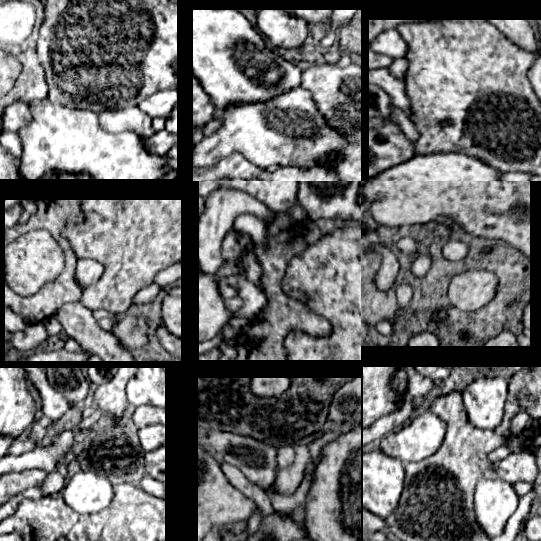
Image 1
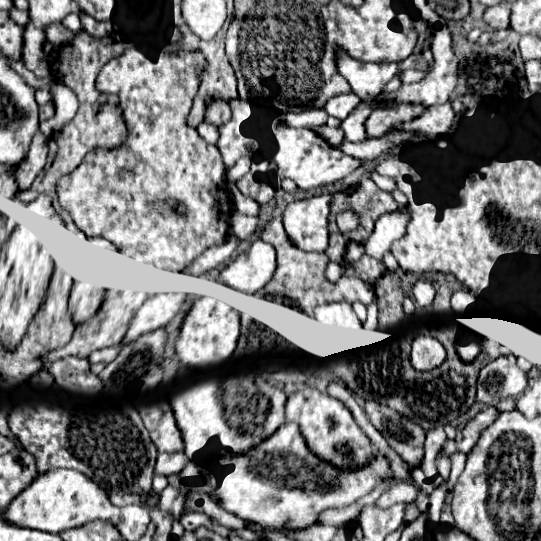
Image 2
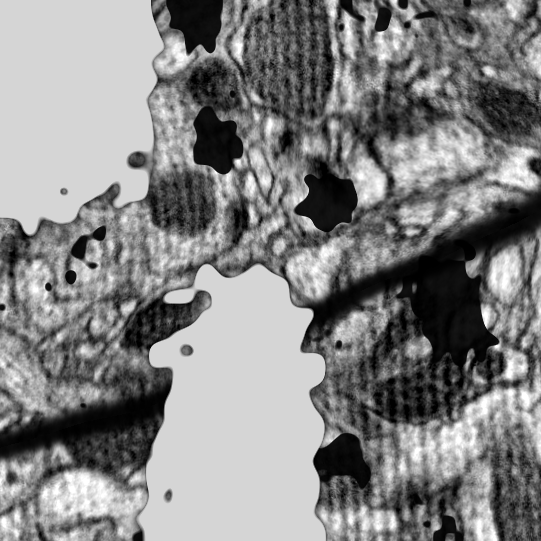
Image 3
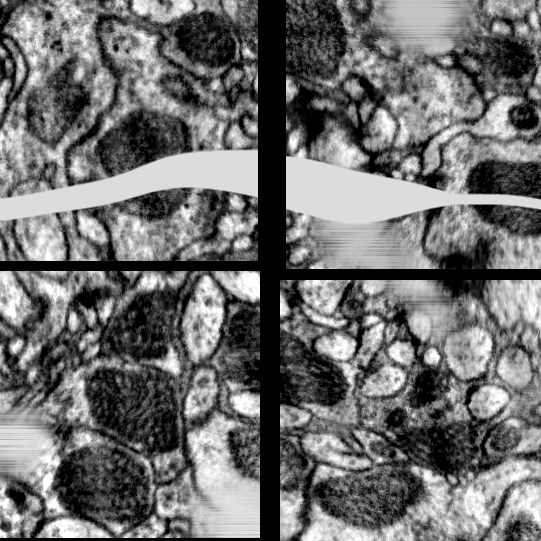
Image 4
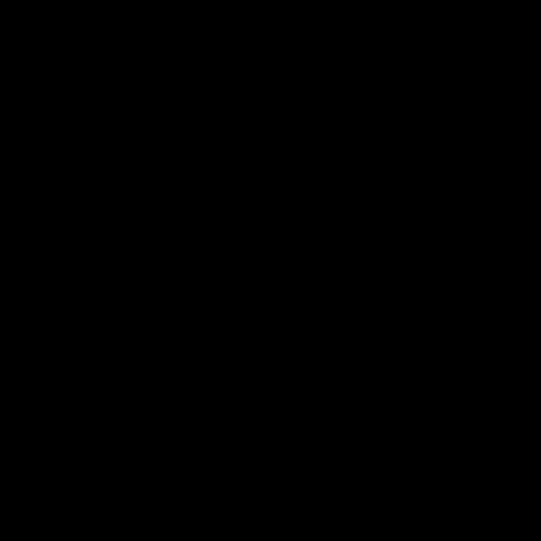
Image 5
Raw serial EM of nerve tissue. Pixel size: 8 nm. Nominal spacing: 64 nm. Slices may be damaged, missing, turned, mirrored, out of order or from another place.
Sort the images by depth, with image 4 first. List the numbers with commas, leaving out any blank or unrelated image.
4, 3, 2, 1

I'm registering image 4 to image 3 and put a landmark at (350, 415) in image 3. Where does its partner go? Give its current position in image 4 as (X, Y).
(380, 449)

